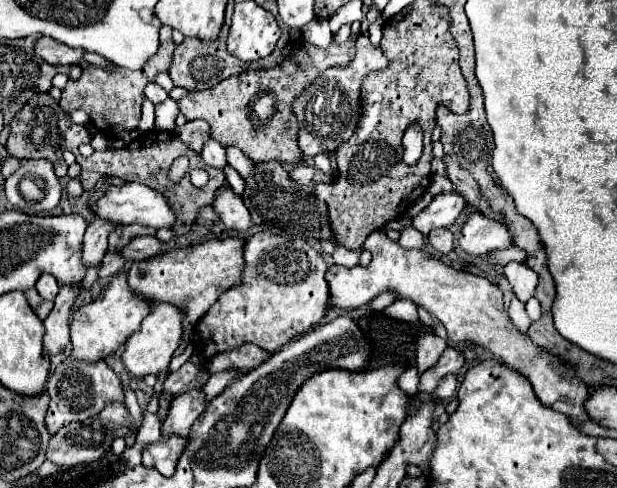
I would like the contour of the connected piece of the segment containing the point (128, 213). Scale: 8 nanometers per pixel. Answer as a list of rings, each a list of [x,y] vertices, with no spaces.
[[[125,183],[123,187],[113,187],[105,193],[105,197],[101,197],[93,207],[93,213],[99,215],[105,221],[113,221],[113,223],[121,223],[121,225],[129,225],[129,223],[137,223],[137,225],[147,225],[147,227],[171,227],[175,225],[175,211],[171,209],[171,205],[167,203],[167,199],[141,183]]]

